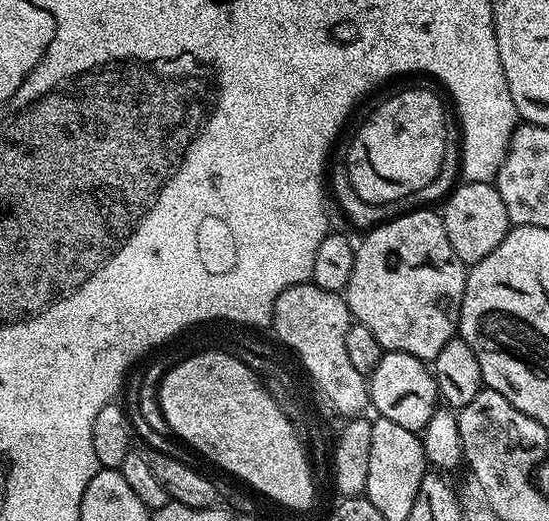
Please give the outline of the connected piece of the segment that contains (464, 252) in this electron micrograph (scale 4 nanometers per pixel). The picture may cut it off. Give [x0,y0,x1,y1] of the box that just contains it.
[440,181,511,267]

